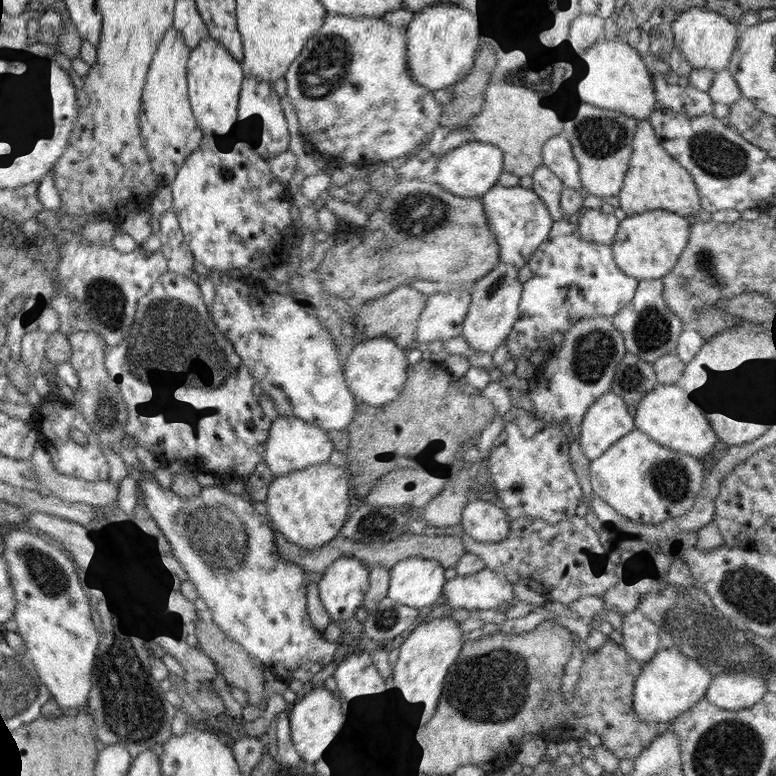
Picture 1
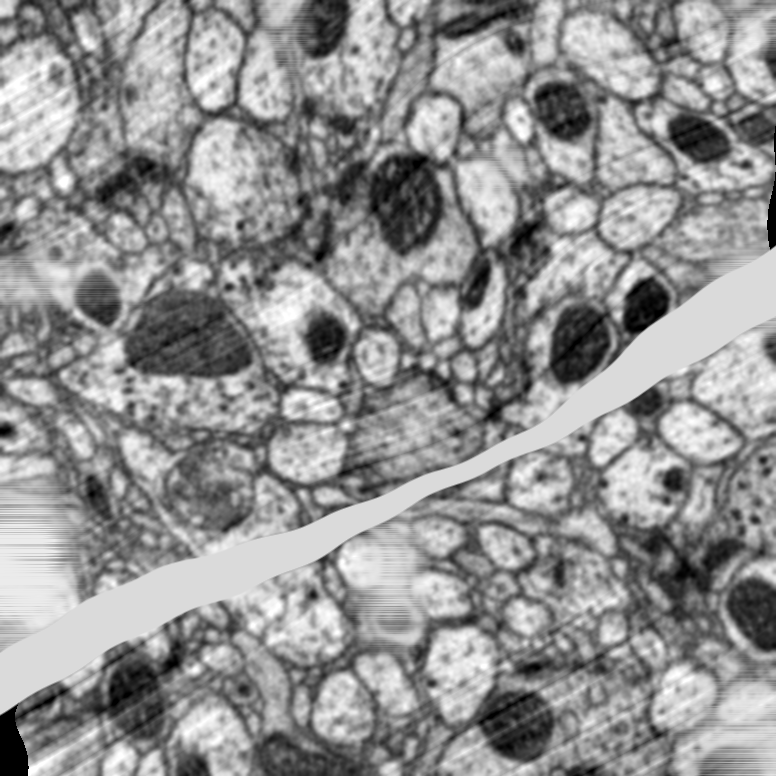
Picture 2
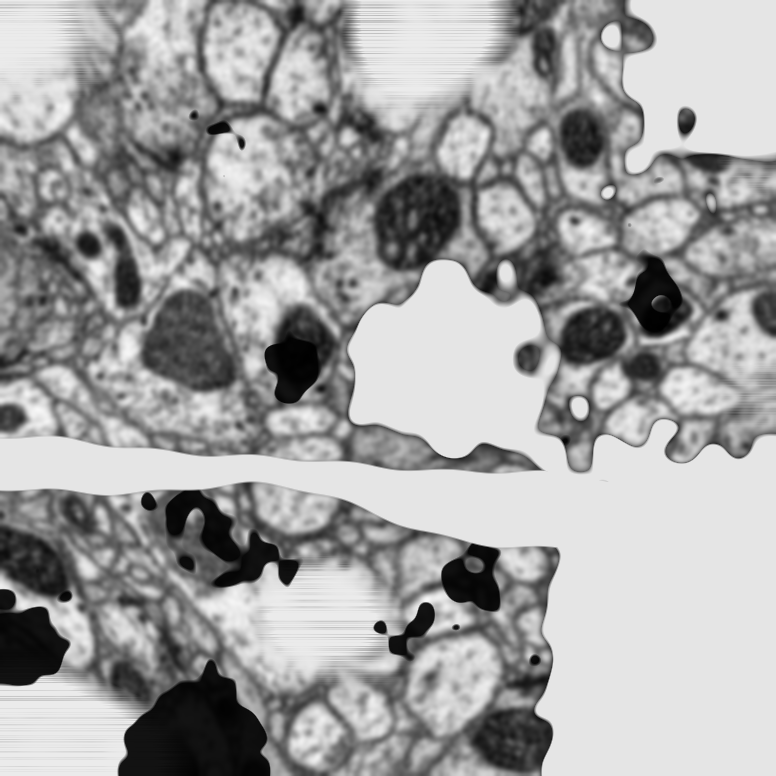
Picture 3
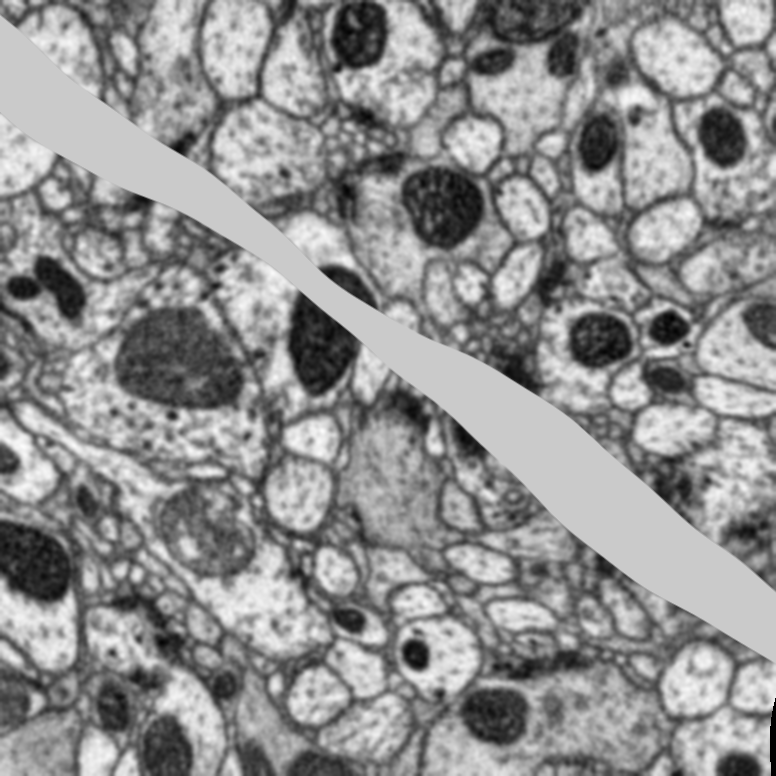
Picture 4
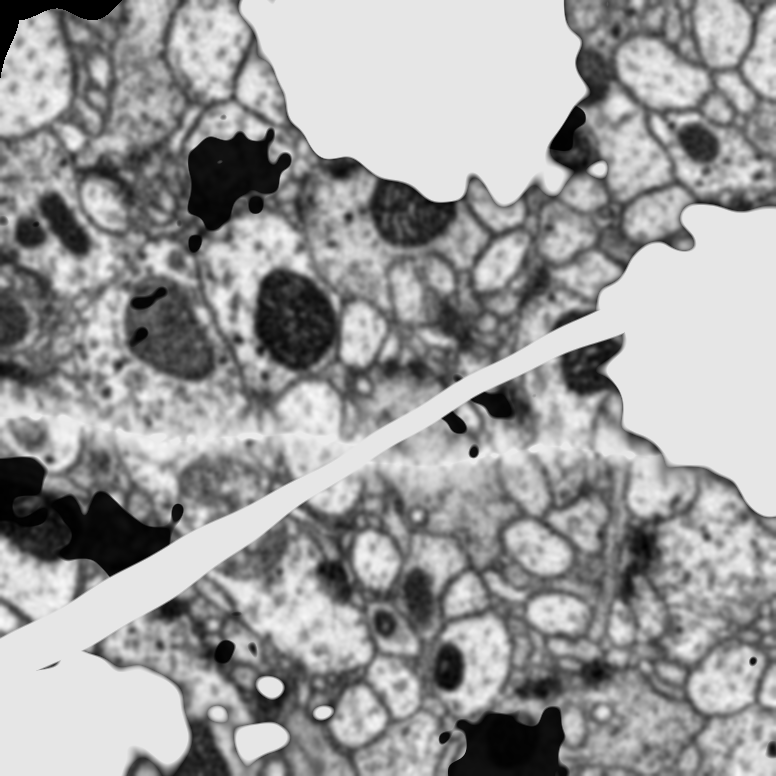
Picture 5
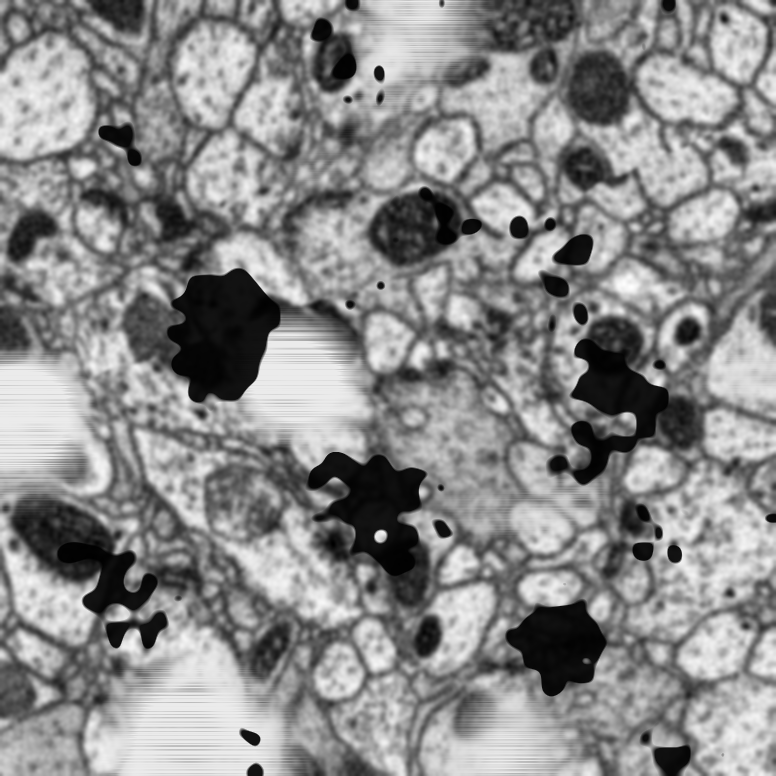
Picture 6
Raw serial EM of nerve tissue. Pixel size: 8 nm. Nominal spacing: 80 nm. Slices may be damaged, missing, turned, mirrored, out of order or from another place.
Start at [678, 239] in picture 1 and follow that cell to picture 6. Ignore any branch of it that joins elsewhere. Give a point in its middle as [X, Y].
[709, 217]

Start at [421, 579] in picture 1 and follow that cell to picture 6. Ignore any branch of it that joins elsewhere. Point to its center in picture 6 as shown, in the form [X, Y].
[460, 565]

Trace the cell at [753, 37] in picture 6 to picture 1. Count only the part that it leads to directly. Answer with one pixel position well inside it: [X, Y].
[706, 39]

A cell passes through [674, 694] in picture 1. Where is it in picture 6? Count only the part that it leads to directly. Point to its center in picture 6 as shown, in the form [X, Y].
[719, 648]

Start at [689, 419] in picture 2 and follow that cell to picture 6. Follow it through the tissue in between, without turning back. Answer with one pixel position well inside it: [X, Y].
[727, 436]

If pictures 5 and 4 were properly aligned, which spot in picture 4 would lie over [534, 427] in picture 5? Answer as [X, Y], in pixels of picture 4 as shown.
[550, 391]

